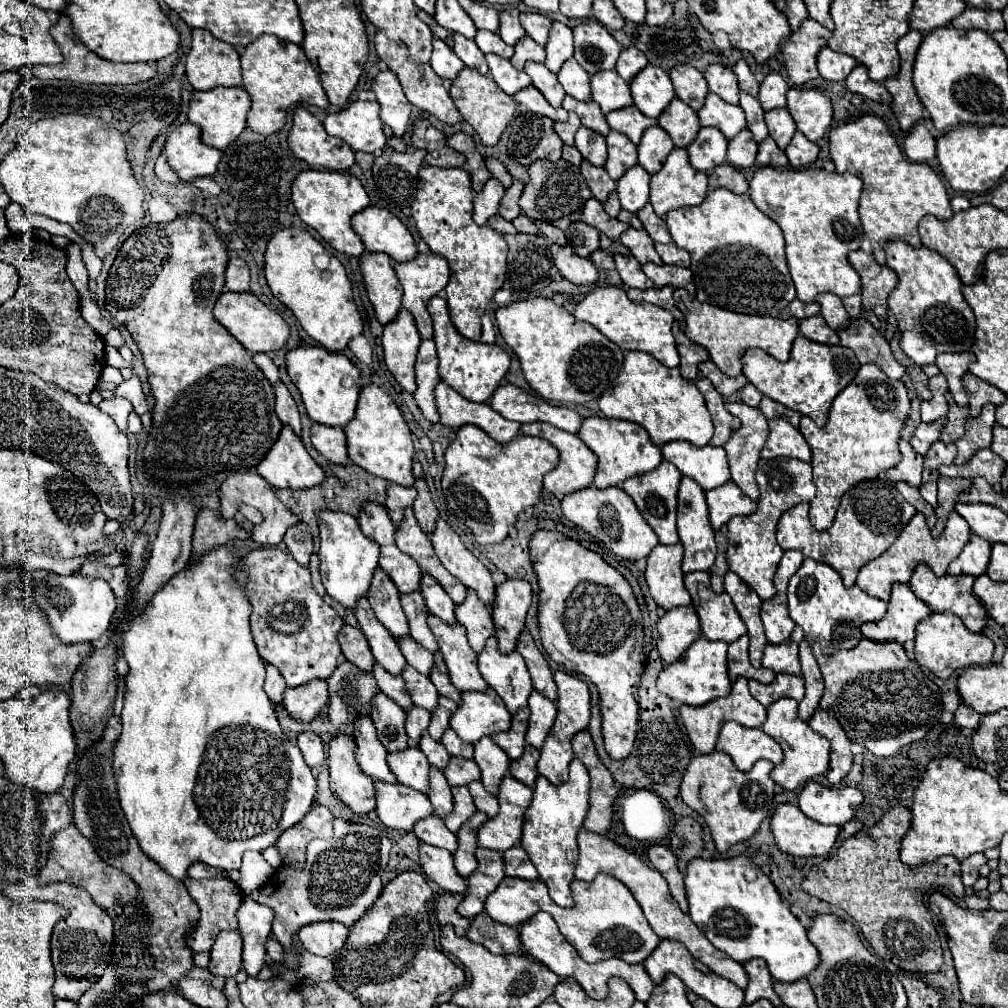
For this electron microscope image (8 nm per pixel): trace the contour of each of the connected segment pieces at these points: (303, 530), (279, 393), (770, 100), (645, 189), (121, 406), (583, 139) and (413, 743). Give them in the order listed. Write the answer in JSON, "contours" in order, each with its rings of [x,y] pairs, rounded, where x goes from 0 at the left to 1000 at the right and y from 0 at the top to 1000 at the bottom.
{"contours":[[[[295,519],[295,521],[287,523],[287,527],[283,529],[281,539],[285,543],[285,549],[297,561],[305,561],[307,559],[307,553],[311,549],[311,535],[309,535],[309,529],[305,527],[305,521]]],[[[277,378],[273,384],[273,410],[275,414],[279,416],[279,420],[283,422],[289,422],[291,428],[295,432],[299,432],[299,416],[297,416],[297,408],[295,408],[295,402],[287,390],[287,386]]],[[[763,72],[755,80],[755,88],[753,88],[755,106],[759,110],[771,108],[771,106],[779,106],[781,104],[781,96],[779,96],[781,88],[783,88],[783,84],[779,82],[779,78],[773,72]]],[[[636,164],[622,168],[612,182],[612,193],[618,207],[632,211],[644,199],[644,178],[646,174]]],[[[110,394],[110,396],[102,396],[98,400],[98,406],[106,412],[110,412],[110,416],[116,420],[116,424],[120,428],[126,428],[126,412],[130,410],[132,402],[126,396],[118,396],[118,394]]],[[[576,126],[570,134],[570,146],[576,150],[576,154],[588,162],[588,164],[600,164],[600,158],[602,158],[602,142],[600,142],[600,136],[586,130],[586,128],[580,128]]],[[[408,701],[402,705],[404,707],[404,717],[402,717],[402,725],[404,725],[404,737],[406,741],[414,741],[416,737],[416,731],[418,727],[424,723],[426,719],[426,711],[428,707],[424,703],[418,703],[418,701]]]]}

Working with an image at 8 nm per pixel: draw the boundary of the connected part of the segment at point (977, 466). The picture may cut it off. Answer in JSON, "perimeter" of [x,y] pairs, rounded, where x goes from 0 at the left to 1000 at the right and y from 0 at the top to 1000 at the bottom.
{"perimeter":[[[971,445],[957,461],[934,461],[932,469],[939,473],[977,473],[979,479],[991,489],[993,487],[993,471],[999,459],[987,451],[983,445]]]}

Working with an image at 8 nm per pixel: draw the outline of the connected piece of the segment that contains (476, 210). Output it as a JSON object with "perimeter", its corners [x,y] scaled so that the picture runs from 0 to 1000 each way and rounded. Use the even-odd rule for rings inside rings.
{"perimeter":[[[487,176],[481,182],[479,189],[471,193],[471,197],[469,197],[469,219],[473,223],[481,223],[483,217],[493,211],[493,205],[495,205],[499,191],[501,191],[501,186],[495,184],[495,180],[491,180]]]}

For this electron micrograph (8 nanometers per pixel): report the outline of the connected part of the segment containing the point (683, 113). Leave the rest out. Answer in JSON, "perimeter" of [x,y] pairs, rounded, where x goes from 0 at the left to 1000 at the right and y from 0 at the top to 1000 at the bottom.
{"perimeter":[[[672,96],[660,106],[660,110],[654,114],[652,120],[654,126],[658,126],[664,132],[670,146],[682,146],[695,128],[691,112]]]}

